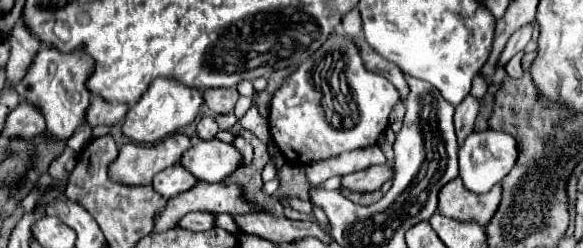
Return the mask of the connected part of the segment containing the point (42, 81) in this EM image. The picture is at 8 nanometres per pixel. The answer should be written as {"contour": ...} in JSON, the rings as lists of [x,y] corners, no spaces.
{"contour":[[[41,47],[33,59],[33,65],[29,67],[29,73],[17,83],[17,93],[41,111],[49,133],[69,139],[77,125],[83,125],[85,121],[85,111],[91,101],[91,93],[87,89],[87,77],[91,71],[93,61],[83,51],[61,53],[53,47]]]}

